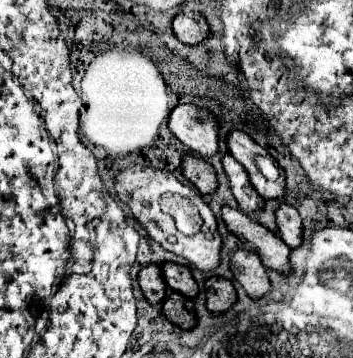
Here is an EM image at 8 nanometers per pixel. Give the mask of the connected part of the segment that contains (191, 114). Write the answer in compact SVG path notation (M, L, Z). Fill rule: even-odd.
M180 104L170 114L172 134L198 156L214 156L218 152L220 120L196 104Z

